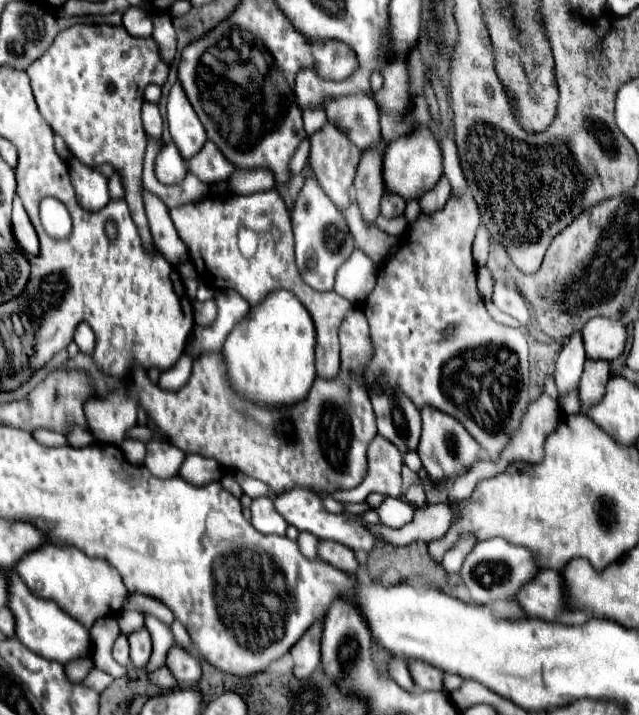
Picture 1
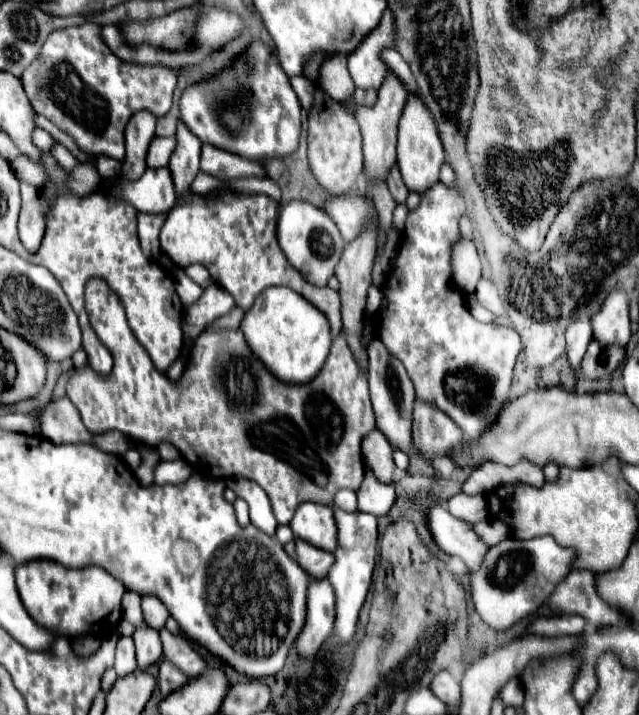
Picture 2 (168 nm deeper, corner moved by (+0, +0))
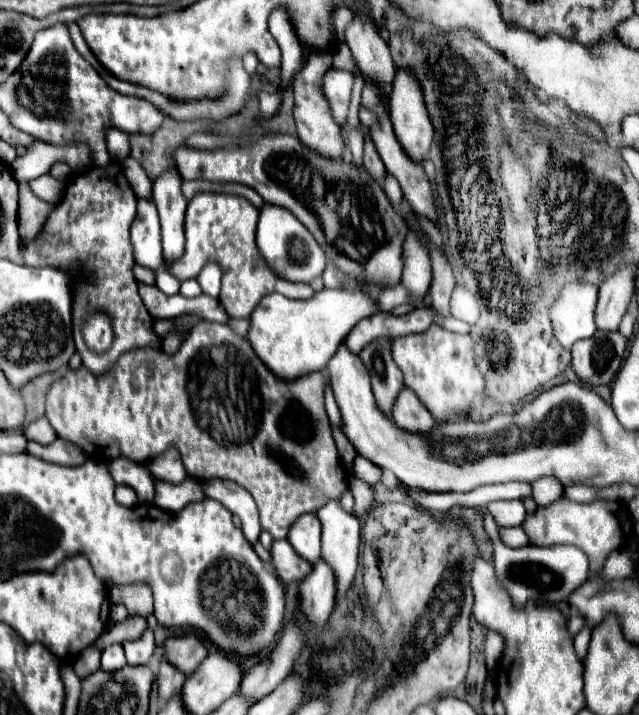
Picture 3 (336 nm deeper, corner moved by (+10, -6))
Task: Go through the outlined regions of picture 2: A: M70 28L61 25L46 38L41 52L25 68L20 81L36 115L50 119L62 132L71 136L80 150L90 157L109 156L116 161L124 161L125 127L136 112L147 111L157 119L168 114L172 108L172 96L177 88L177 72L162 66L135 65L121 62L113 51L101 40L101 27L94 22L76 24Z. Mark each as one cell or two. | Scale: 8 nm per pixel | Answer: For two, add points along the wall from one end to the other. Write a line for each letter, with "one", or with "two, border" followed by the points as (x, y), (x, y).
A: one

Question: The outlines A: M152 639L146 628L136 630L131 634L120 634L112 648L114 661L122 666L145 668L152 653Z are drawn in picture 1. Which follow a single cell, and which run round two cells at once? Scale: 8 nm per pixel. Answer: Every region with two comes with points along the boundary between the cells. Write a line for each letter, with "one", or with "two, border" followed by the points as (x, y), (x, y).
A: two, border (127, 635), (128, 655), (131, 665)

